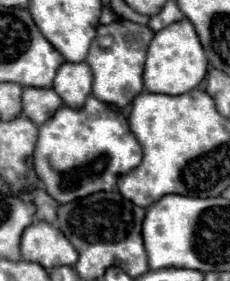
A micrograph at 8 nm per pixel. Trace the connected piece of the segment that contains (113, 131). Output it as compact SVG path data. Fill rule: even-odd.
M88 96L86 104L80 110L68 106L58 108L56 114L38 128L38 142L34 148L34 172L46 186L46 192L60 204L68 204L72 200L90 196L92 192L108 192L108 188L114 190L118 178L124 176L124 172L136 168L140 160L142 160L142 148L138 140L132 136L128 120L126 116L122 116L122 110L104 104L94 96Z

